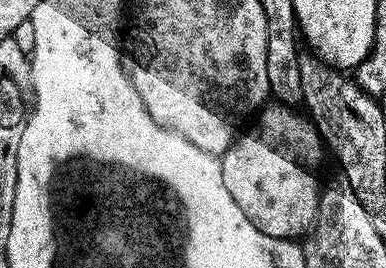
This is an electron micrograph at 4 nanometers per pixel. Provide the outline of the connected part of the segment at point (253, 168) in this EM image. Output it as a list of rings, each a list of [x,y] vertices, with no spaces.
[[[268,103],[264,105],[262,109],[258,110],[257,116],[250,124],[251,123],[252,125],[249,126],[244,133],[242,130],[242,132],[236,136],[235,140],[231,142],[229,148],[221,154],[221,175],[225,179],[225,187],[229,187],[229,195],[233,195],[233,203],[237,203],[237,207],[241,207],[241,211],[245,211],[247,218],[249,218],[258,229],[265,231],[265,235],[286,237],[288,239],[302,238],[304,235],[310,233],[312,225],[315,224],[315,216],[319,210],[319,194],[321,192],[321,181],[319,185],[319,164],[323,161],[323,153],[325,157],[325,142],[323,138],[320,137],[319,132],[315,130],[315,124],[312,123],[310,117],[304,115],[298,108],[290,105]]]

